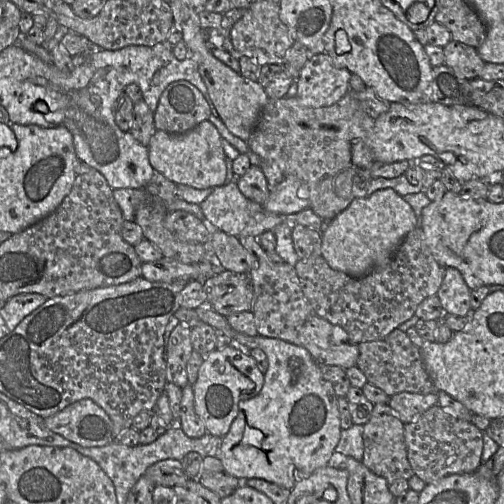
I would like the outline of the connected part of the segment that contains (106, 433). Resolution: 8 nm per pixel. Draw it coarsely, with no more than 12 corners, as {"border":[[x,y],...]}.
{"border":[[90,399],[44,419],[82,447],[114,441],[112,421]]}

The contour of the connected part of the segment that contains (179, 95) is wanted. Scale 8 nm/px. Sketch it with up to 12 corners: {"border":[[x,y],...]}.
{"border":[[186,80],[164,89],[155,129],[186,133],[212,115]]}

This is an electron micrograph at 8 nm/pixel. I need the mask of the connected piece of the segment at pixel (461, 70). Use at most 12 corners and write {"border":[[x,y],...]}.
{"border":[[451,40],[444,65],[463,78],[479,77],[484,61],[474,47]]}

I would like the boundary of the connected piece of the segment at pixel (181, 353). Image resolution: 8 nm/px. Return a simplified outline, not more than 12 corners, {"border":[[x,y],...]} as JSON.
{"border":[[178,323],[166,346],[166,380],[183,388],[193,351],[191,328]]}

